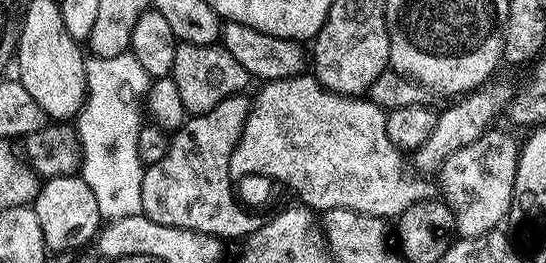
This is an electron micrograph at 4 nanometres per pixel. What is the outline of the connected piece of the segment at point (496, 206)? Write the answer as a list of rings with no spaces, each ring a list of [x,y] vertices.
[[[489,128],[484,131],[482,136],[478,136],[478,140],[474,140],[474,144],[466,144],[466,148],[458,148],[458,152],[454,152],[454,156],[450,156],[441,164],[438,171],[438,179],[440,178],[440,186],[438,182],[438,190],[442,193],[442,201],[450,208],[450,212],[456,221],[456,234],[460,238],[477,238],[483,234],[490,233],[491,230],[497,229],[501,225],[500,221],[507,219],[514,209],[514,180],[516,179],[516,169],[518,168],[518,160],[520,159],[520,146],[510,135],[504,130],[496,130],[497,128]]]

